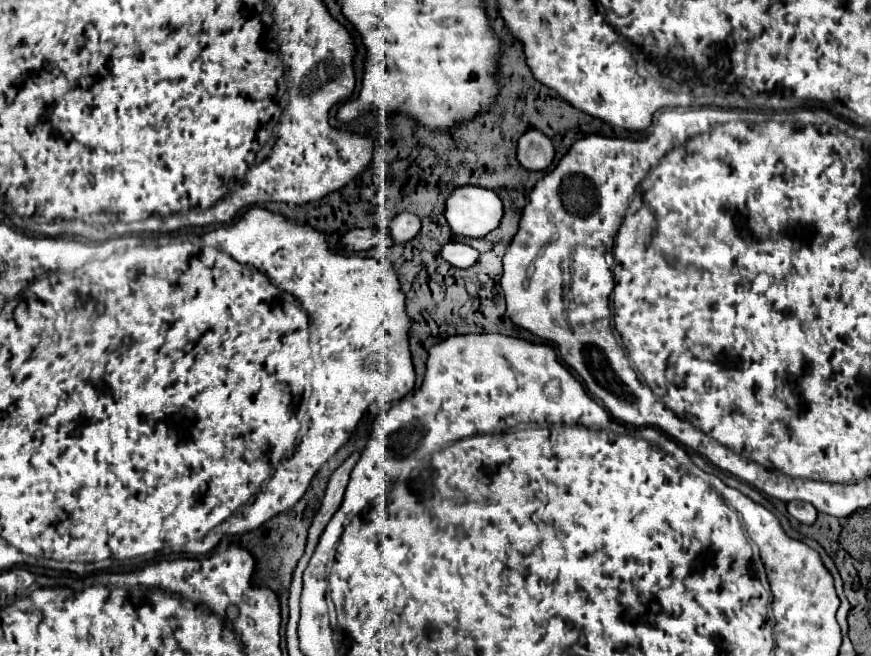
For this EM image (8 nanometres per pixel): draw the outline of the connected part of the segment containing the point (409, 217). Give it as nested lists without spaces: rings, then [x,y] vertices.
[[[400,213],[386,227],[390,229],[394,241],[404,243],[404,241],[410,241],[412,237],[416,237],[416,233],[420,231],[420,225],[422,225],[420,217],[412,215],[412,213]]]

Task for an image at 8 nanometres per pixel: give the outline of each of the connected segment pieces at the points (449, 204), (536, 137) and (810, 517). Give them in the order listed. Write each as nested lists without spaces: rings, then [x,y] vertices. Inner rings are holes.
[[[466,185],[448,195],[444,215],[454,233],[466,237],[484,237],[496,229],[496,225],[500,225],[504,207],[494,191]]]
[[[528,131],[518,141],[518,161],[530,171],[544,171],[552,165],[556,149],[540,131]]]
[[[790,501],[788,503],[788,513],[794,519],[798,519],[800,523],[806,523],[806,525],[812,525],[818,517],[818,511],[810,503],[804,503],[804,501]]]

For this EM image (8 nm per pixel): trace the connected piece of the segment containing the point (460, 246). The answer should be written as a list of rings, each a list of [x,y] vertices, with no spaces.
[[[446,243],[442,247],[440,255],[448,263],[452,263],[454,267],[460,267],[460,269],[468,269],[468,267],[476,265],[476,261],[478,261],[476,249],[472,249],[470,245],[464,245],[464,243]]]

